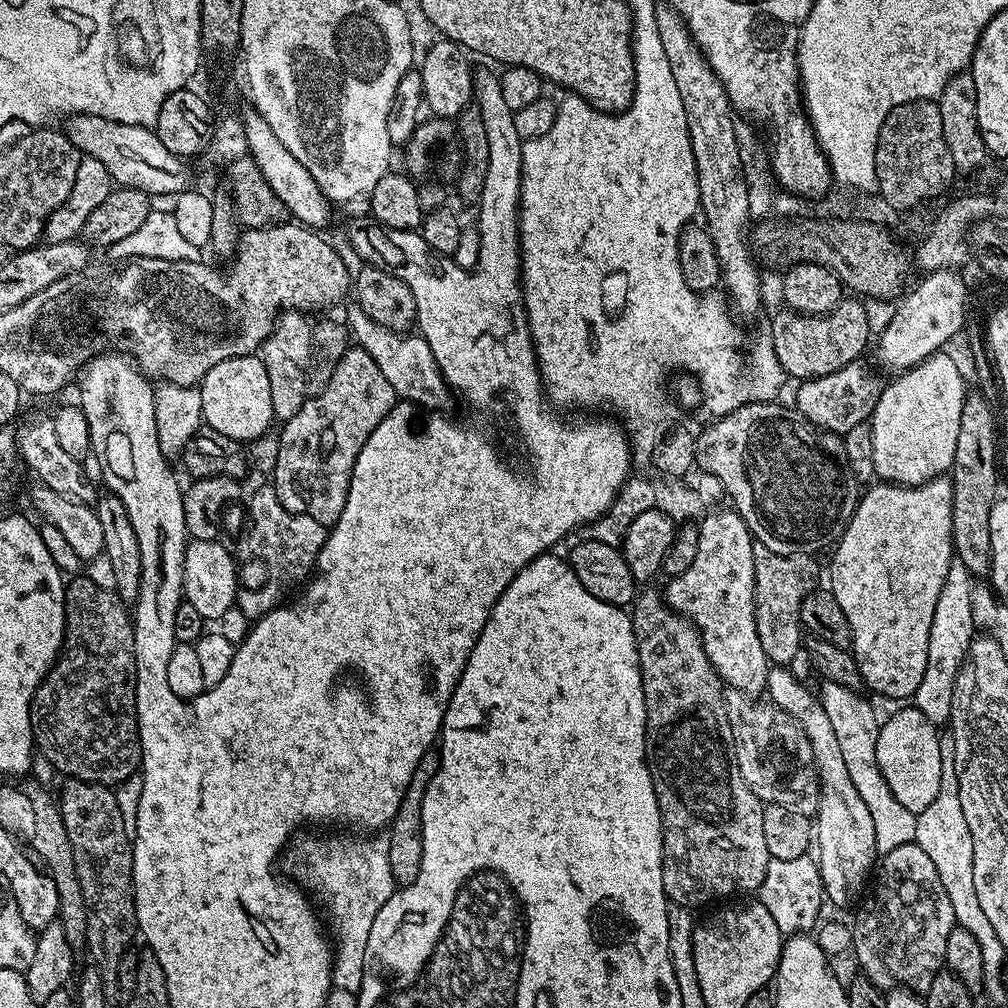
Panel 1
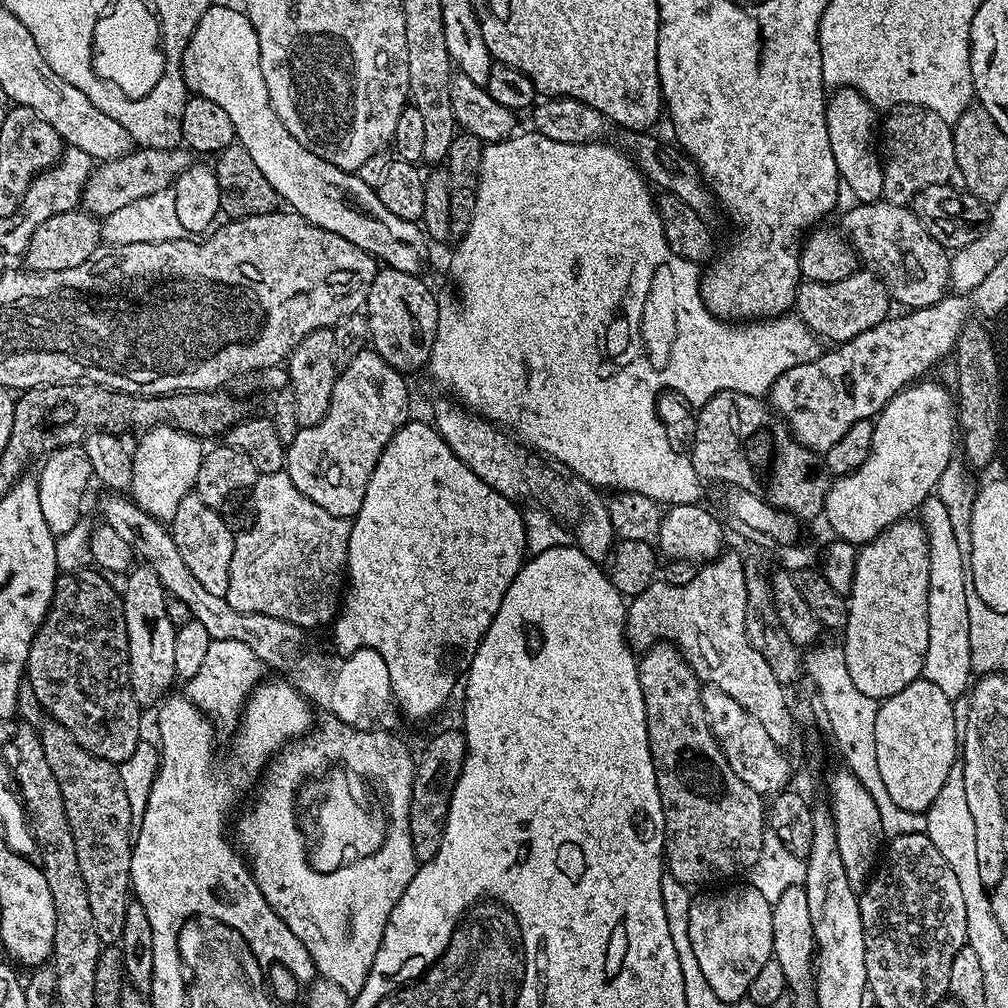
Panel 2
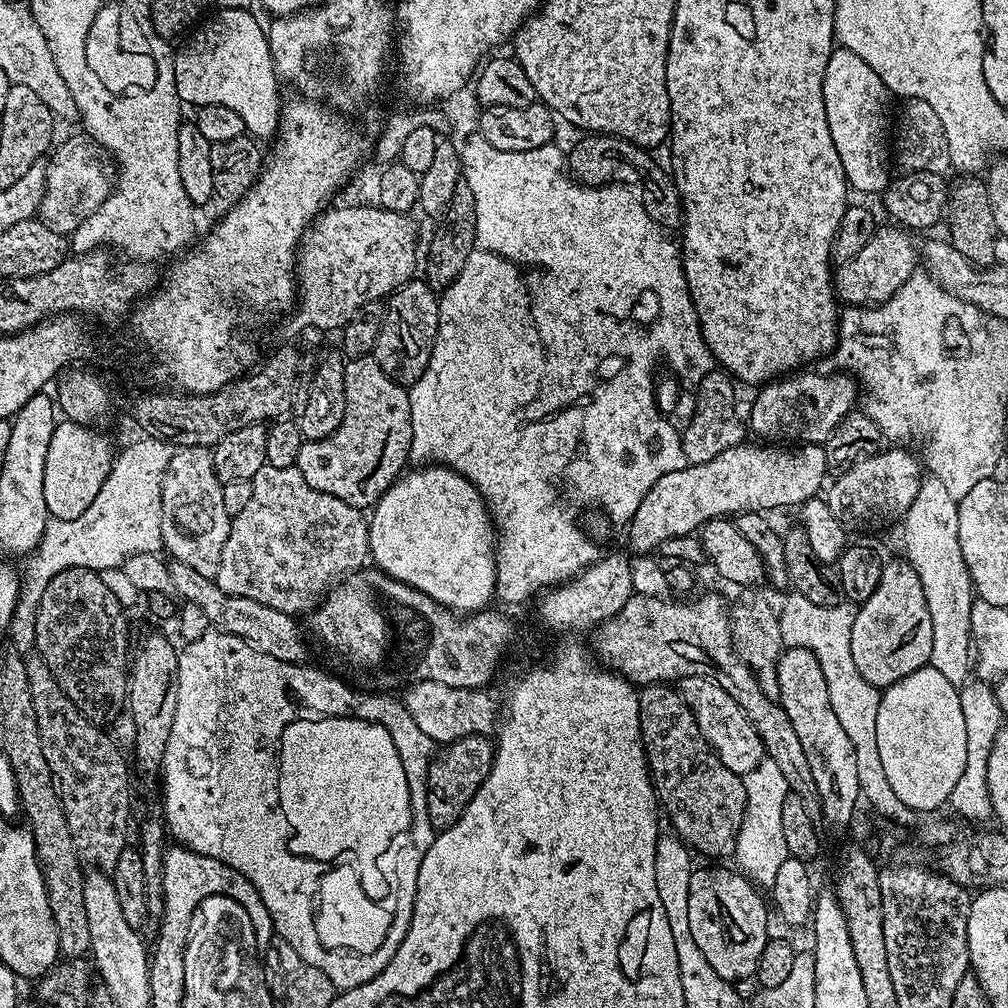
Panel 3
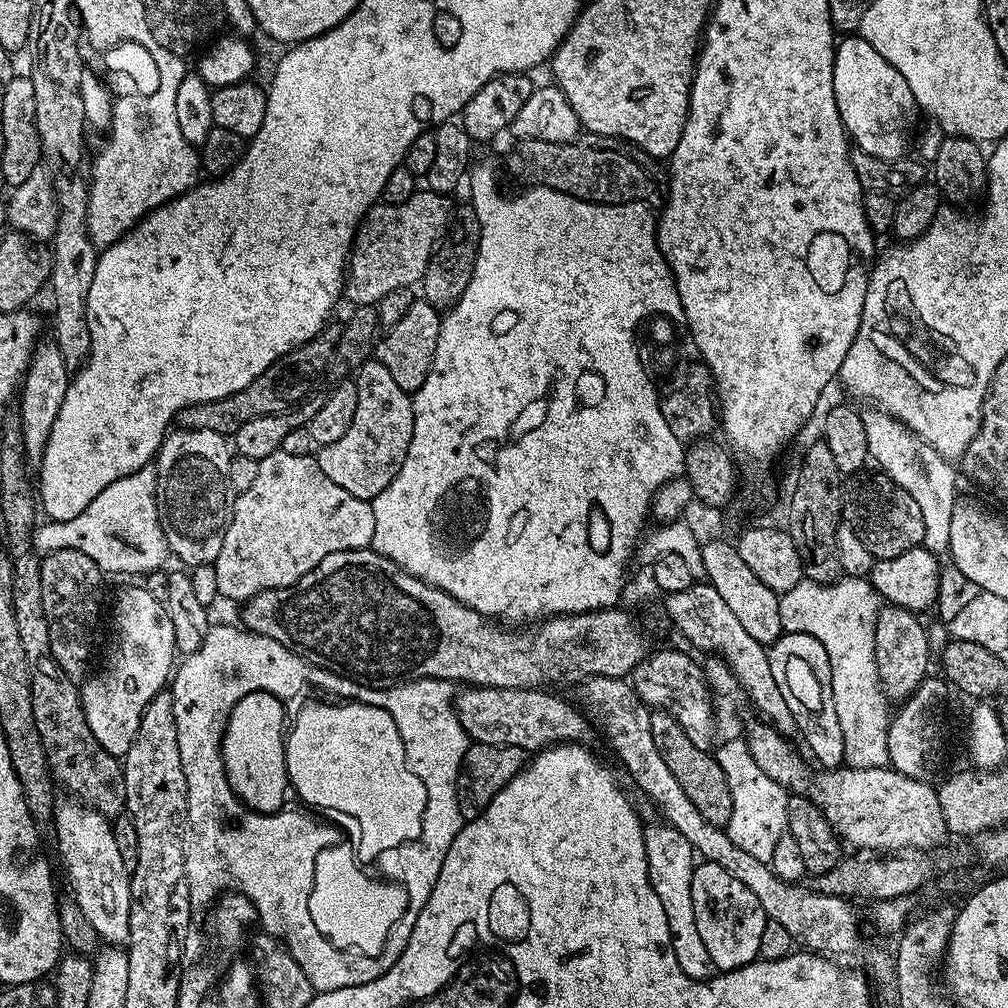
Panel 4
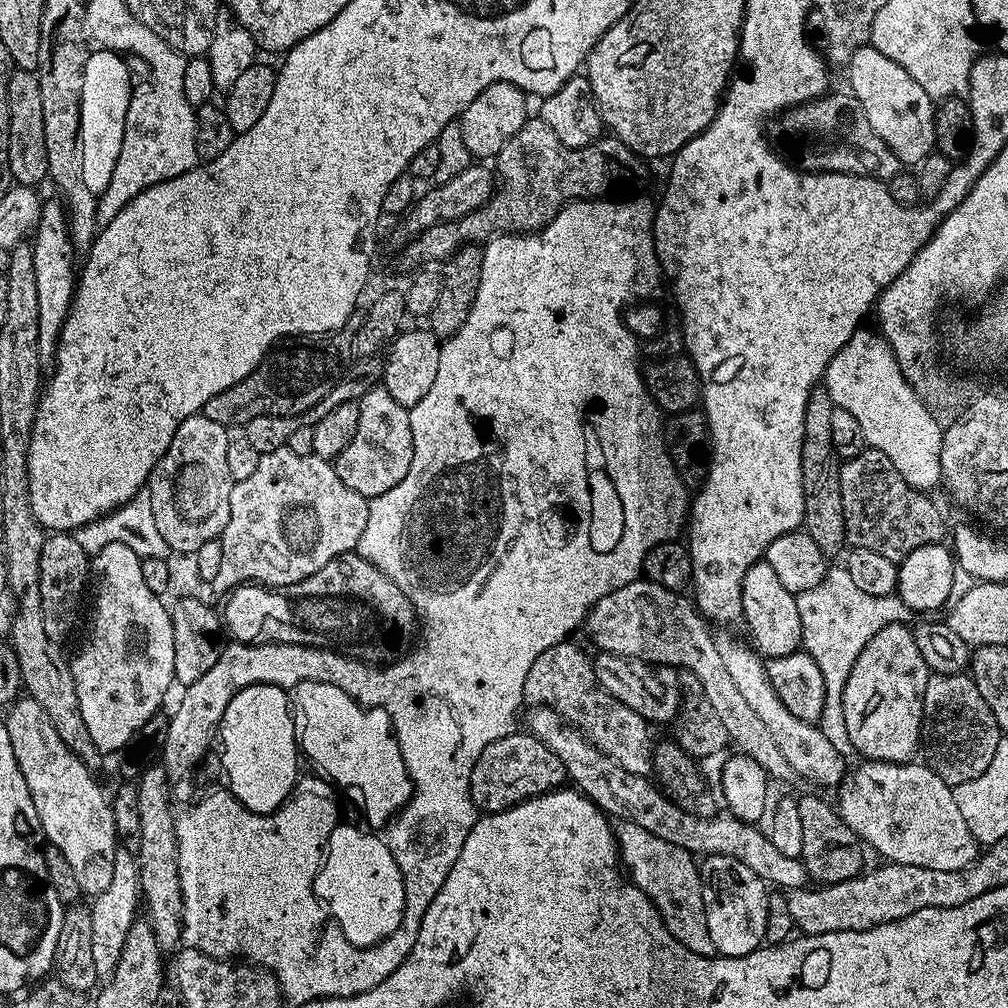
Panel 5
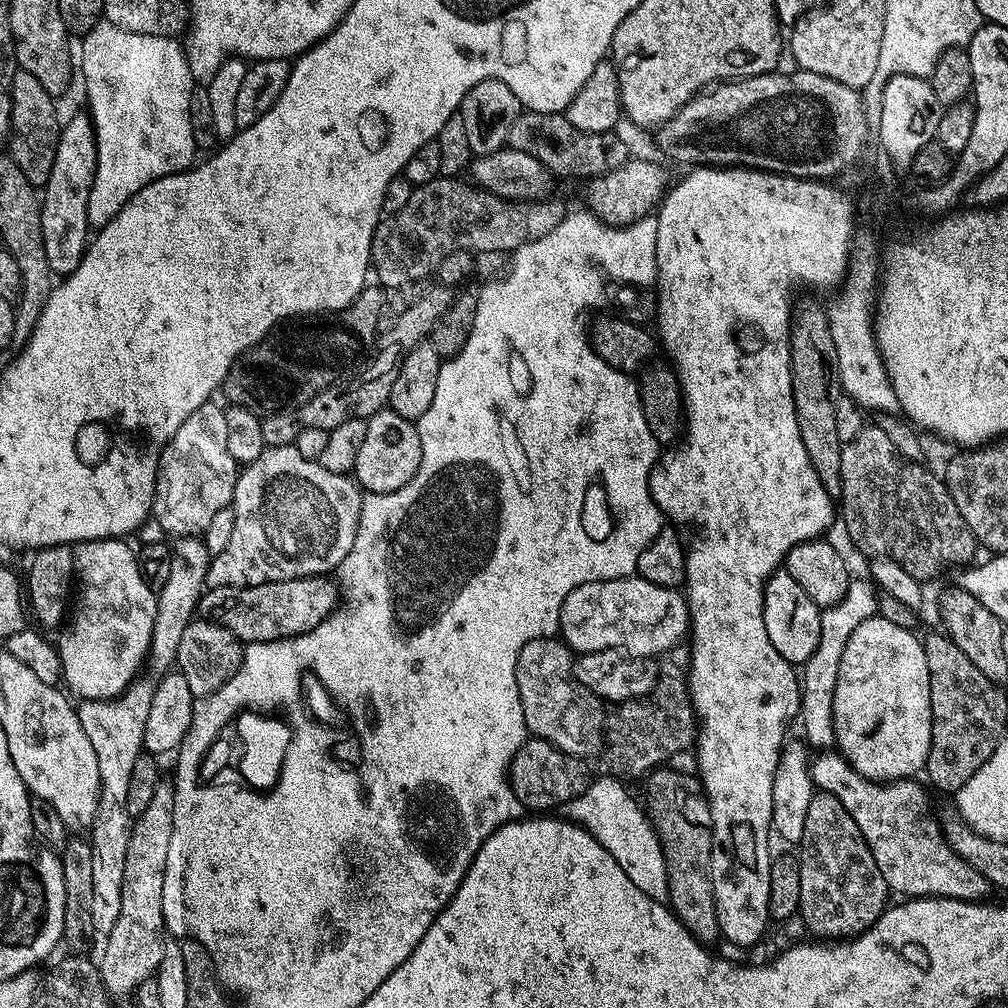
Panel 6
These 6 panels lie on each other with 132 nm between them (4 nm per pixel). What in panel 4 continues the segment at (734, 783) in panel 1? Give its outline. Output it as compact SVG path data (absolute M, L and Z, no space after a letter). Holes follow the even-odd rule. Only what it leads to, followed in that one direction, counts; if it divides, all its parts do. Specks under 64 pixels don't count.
M652 712L650 731L654 734L654 746L658 746L658 754L662 754L670 774L678 778L683 793L686 794L686 798L690 798L698 814L702 814L706 822L724 828L730 822L731 816L730 786L715 755L711 751L698 750L698 746L694 746L694 742L686 738L682 726L678 726L678 722L674 722L674 718L665 712Z

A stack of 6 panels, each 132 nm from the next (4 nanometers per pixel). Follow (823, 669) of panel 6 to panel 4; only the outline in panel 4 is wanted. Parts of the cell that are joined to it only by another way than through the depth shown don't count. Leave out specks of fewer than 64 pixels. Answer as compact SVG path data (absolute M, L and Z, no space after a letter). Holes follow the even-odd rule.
M847 576L833 584L819 584L813 580L802 579L794 590L779 597L781 626L788 634L818 638L830 658L830 674L834 690L834 710L838 714L838 723L842 726L842 746L844 747L844 764L858 770L874 770L889 767L890 752L887 749L887 732L890 721L890 701L880 684L878 662L874 650L874 634L882 599L868 578Z

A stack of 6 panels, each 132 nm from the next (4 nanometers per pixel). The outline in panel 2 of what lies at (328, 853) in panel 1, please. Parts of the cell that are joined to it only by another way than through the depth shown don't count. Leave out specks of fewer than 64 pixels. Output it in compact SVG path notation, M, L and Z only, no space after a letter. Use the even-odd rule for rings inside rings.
M348 730L344 740L339 744L342 754L355 768L360 768L365 760L376 771L376 776L382 778L382 786L388 788L390 807L392 807L392 836L388 836L388 844L384 844L384 852L376 856L376 860L367 860L364 864L356 864L356 868L347 868L345 872L332 872L332 876L311 876L304 864L304 847L302 844L248 844L242 849L243 855L251 861L252 877L262 890L266 902L294 930L294 938L306 946L310 958L314 962L317 973L323 979L342 986L351 998L362 990L364 979L374 966L374 958L380 949L386 924L398 898L410 886L414 878L418 861L412 849L410 838L410 797L412 796L412 779L416 772L414 756L408 753L408 748L396 736L387 736L384 730ZM260 852L260 856L256 856ZM268 852L276 852L272 856L272 864L268 864Z

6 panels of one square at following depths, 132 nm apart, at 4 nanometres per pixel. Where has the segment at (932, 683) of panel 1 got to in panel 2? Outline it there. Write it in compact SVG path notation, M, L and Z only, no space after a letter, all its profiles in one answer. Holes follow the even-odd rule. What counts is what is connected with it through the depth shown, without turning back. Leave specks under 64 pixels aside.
M933 494L920 505L918 519L924 525L930 550L930 586L928 587L928 645L923 679L938 686L952 701L963 697L974 680L970 662L970 610L966 606L966 586L970 569L954 542L954 529L946 506Z

